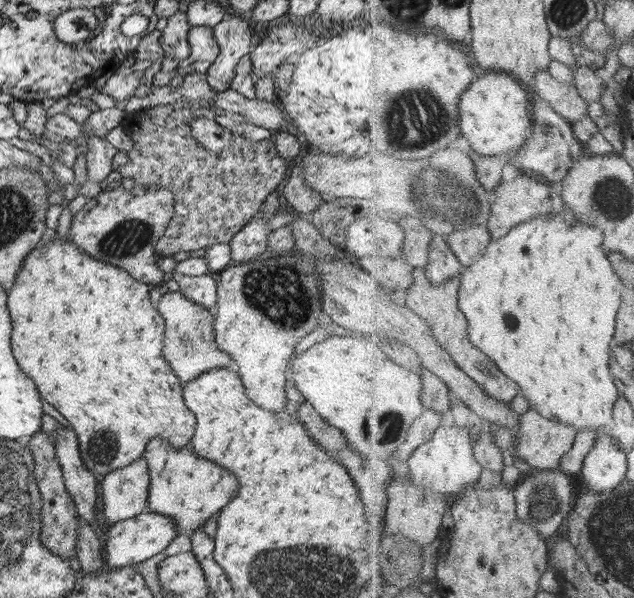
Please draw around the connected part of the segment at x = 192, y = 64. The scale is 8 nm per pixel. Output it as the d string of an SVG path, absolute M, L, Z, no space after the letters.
M195 26L186 33L190 52L189 55L178 62L178 74L205 73L213 63L219 48L212 36L209 26Z

